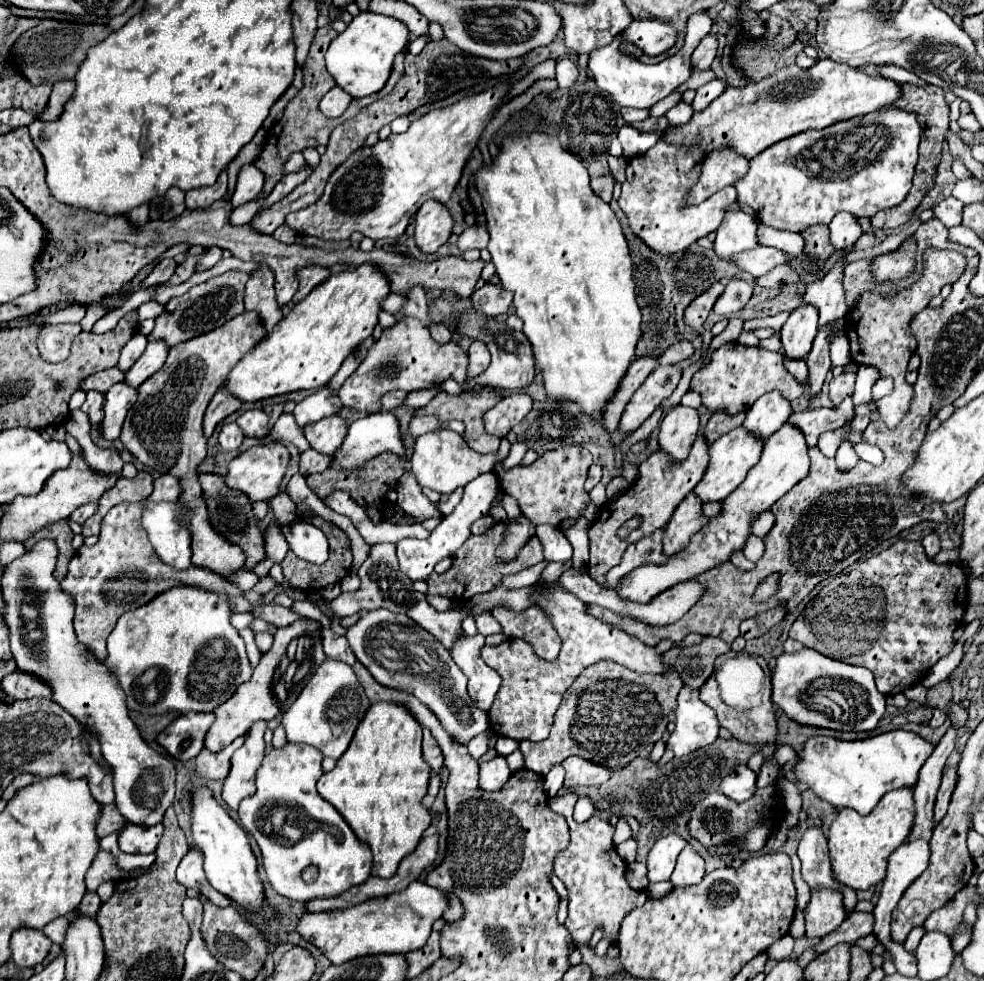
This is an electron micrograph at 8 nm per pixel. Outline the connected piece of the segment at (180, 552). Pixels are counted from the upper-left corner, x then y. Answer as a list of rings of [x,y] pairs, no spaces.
[[[148,503],[142,519],[156,555],[174,569],[188,569],[192,557],[190,533],[178,523],[182,511],[180,503]]]

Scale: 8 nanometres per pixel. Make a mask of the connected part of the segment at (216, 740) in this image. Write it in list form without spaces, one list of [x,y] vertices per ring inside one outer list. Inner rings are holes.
[[[298,619],[296,623],[292,623],[292,627],[278,629],[274,633],[272,649],[262,655],[260,663],[254,667],[252,679],[242,683],[226,703],[222,703],[220,707],[214,709],[216,719],[204,737],[204,747],[212,753],[218,753],[226,745],[230,745],[236,737],[244,735],[248,731],[250,723],[260,721],[260,719],[268,721],[268,719],[282,715],[298,697],[300,687],[304,687],[304,681],[306,681],[306,677],[310,677],[314,665],[322,663],[324,659],[326,659],[326,655],[322,651],[322,643],[320,643],[320,623],[318,621]],[[290,643],[296,643],[298,651],[294,651],[294,655],[290,653],[290,661],[288,661],[286,653],[288,653]],[[282,657],[284,657],[284,671],[282,671]]]

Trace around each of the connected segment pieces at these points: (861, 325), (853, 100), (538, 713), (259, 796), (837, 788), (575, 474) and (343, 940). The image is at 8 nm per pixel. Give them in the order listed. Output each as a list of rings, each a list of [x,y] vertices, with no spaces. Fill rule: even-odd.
[[[928,249],[924,253],[924,273],[922,277],[908,289],[884,297],[880,293],[862,293],[858,305],[854,311],[846,313],[846,337],[850,341],[850,357],[858,365],[876,367],[880,371],[880,377],[892,377],[894,379],[894,391],[882,399],[876,401],[880,417],[888,423],[888,427],[896,427],[908,409],[908,403],[912,399],[912,387],[906,383],[906,367],[916,351],[916,337],[910,331],[910,321],[916,313],[920,313],[924,307],[928,307],[928,301],[940,293],[940,289],[946,283],[954,283],[960,279],[960,275],[966,269],[966,259],[958,251],[938,251]]]
[[[822,59],[810,69],[800,69],[798,65],[782,67],[760,83],[746,85],[742,89],[726,89],[710,107],[692,115],[684,125],[670,125],[662,141],[672,145],[698,145],[704,155],[716,149],[730,147],[738,155],[752,159],[770,145],[798,135],[808,129],[824,129],[838,121],[846,121],[858,115],[878,111],[900,97],[898,83],[884,77],[870,77],[848,65],[834,63],[832,59]]]
[[[548,563],[546,569],[540,575],[538,589],[534,599],[534,605],[540,607],[542,611],[548,613],[552,627],[562,639],[560,655],[554,661],[544,661],[540,659],[528,643],[520,639],[510,639],[504,641],[496,647],[482,647],[482,659],[488,667],[496,669],[498,675],[502,677],[500,689],[498,689],[498,699],[494,701],[492,709],[488,711],[490,719],[490,729],[496,735],[510,737],[514,741],[544,741],[550,733],[550,725],[554,719],[554,713],[560,705],[560,699],[568,685],[576,681],[576,677],[582,673],[582,669],[600,663],[600,661],[614,661],[620,663],[636,673],[656,673],[664,675],[668,671],[662,653],[656,651],[656,647],[650,647],[642,643],[640,639],[628,635],[622,631],[596,617],[592,617],[586,611],[586,605],[564,591],[558,585],[560,575],[570,569],[572,563]]]
[[[286,743],[280,749],[272,749],[264,755],[264,761],[256,773],[256,787],[258,791],[252,797],[246,797],[240,803],[238,815],[242,827],[256,839],[262,857],[264,857],[264,869],[268,875],[268,881],[276,889],[278,895],[294,899],[294,901],[310,901],[316,897],[336,897],[352,885],[362,885],[370,877],[370,865],[372,855],[368,855],[368,847],[352,835],[352,829],[344,823],[342,815],[324,801],[316,791],[316,781],[324,773],[322,769],[322,753],[316,751],[312,745],[298,745],[298,743]],[[306,867],[316,867],[318,875],[312,881],[302,879],[302,871]]]
[[[888,731],[862,741],[838,741],[834,737],[810,737],[804,755],[794,767],[796,781],[808,785],[822,801],[834,807],[850,807],[868,815],[878,801],[894,789],[914,787],[922,763],[932,755],[934,745],[912,731]]]
[[[564,445],[556,451],[544,453],[536,463],[528,467],[512,467],[510,471],[502,471],[498,463],[494,473],[498,475],[500,489],[514,497],[522,509],[522,515],[528,517],[534,525],[560,525],[560,521],[570,517],[580,517],[586,503],[588,493],[584,491],[584,481],[588,477],[588,467],[592,465],[592,455],[582,445]]]
[[[416,881],[410,883],[404,891],[392,893],[386,897],[374,897],[360,905],[322,911],[322,913],[304,913],[296,925],[300,937],[318,947],[332,965],[342,965],[354,957],[374,955],[374,953],[408,953],[420,949],[430,931],[432,923],[442,917],[446,909],[446,897],[442,891]]]

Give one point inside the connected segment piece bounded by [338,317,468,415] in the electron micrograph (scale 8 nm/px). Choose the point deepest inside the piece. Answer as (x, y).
(407, 358)

